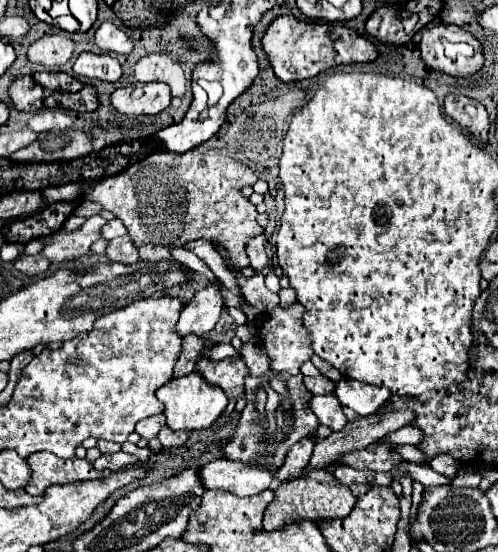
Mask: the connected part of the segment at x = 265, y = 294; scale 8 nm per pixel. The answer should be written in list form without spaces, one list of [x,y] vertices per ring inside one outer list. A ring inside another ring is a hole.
[[[233,272],[239,280],[239,286],[241,286],[241,292],[243,292],[243,298],[255,306],[257,310],[265,312],[265,310],[273,310],[273,306],[279,304],[279,296],[269,292],[267,286],[265,286],[265,276],[261,272],[255,272],[251,278],[243,278],[239,272]]]

